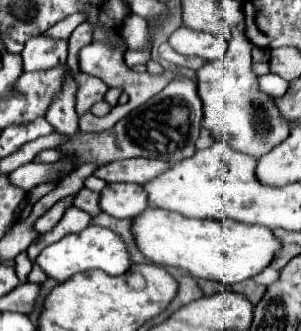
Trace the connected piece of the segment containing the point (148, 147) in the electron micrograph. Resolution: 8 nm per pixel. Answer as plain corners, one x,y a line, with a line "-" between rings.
67,73
65,87
59,91
59,95
53,99
53,105
47,111
49,125
57,131
67,135
67,141
57,147
61,153
59,161
71,159
75,163
73,169
77,169
83,163
97,163
105,165
115,159
129,159
129,157
149,157
149,159
161,159
167,163
177,163
181,159
191,157
195,149
195,141
201,133
201,99
197,95
197,83
193,79
181,77
171,81
159,95
151,97
141,107
133,109
127,117
117,121
113,129
101,131
101,133
83,133
77,123
75,113
75,83
71,73

